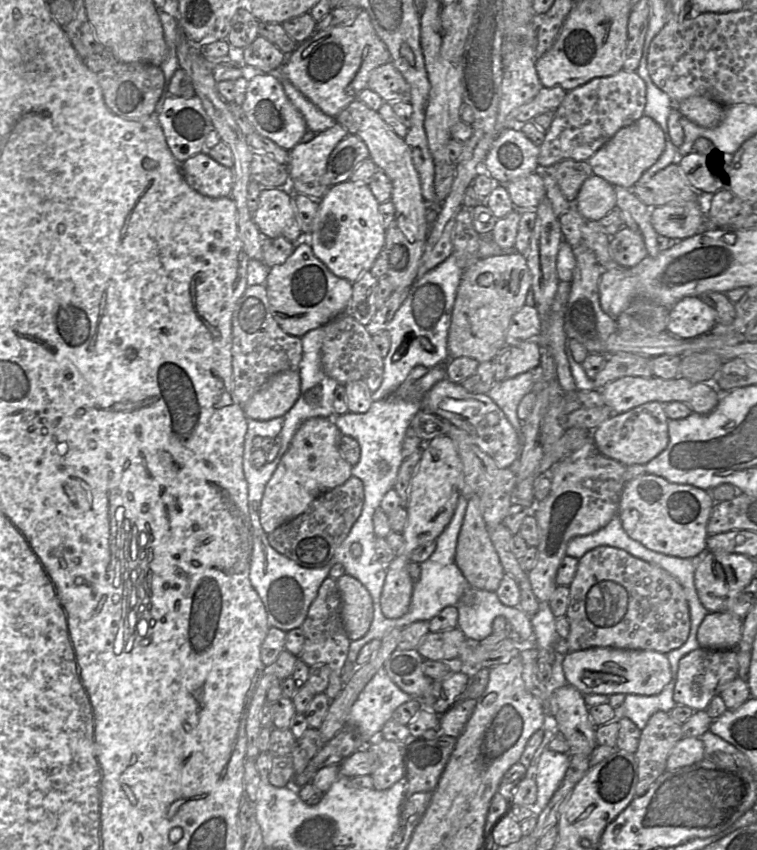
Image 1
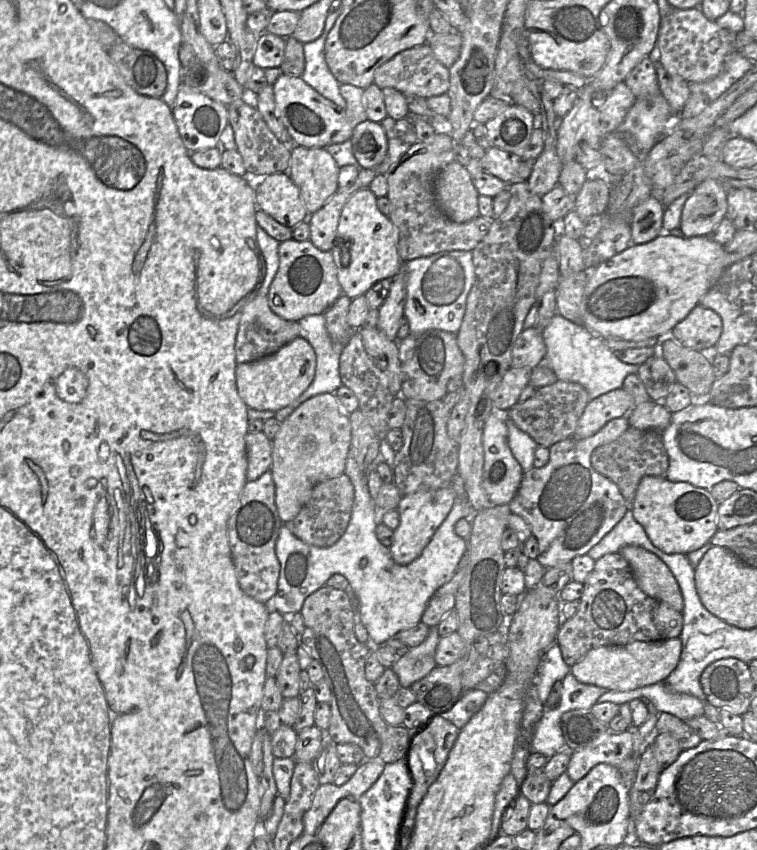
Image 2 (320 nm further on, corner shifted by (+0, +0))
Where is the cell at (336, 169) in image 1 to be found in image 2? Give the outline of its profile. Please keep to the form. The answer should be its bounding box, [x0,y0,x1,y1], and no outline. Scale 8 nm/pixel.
[350,120,387,169]

